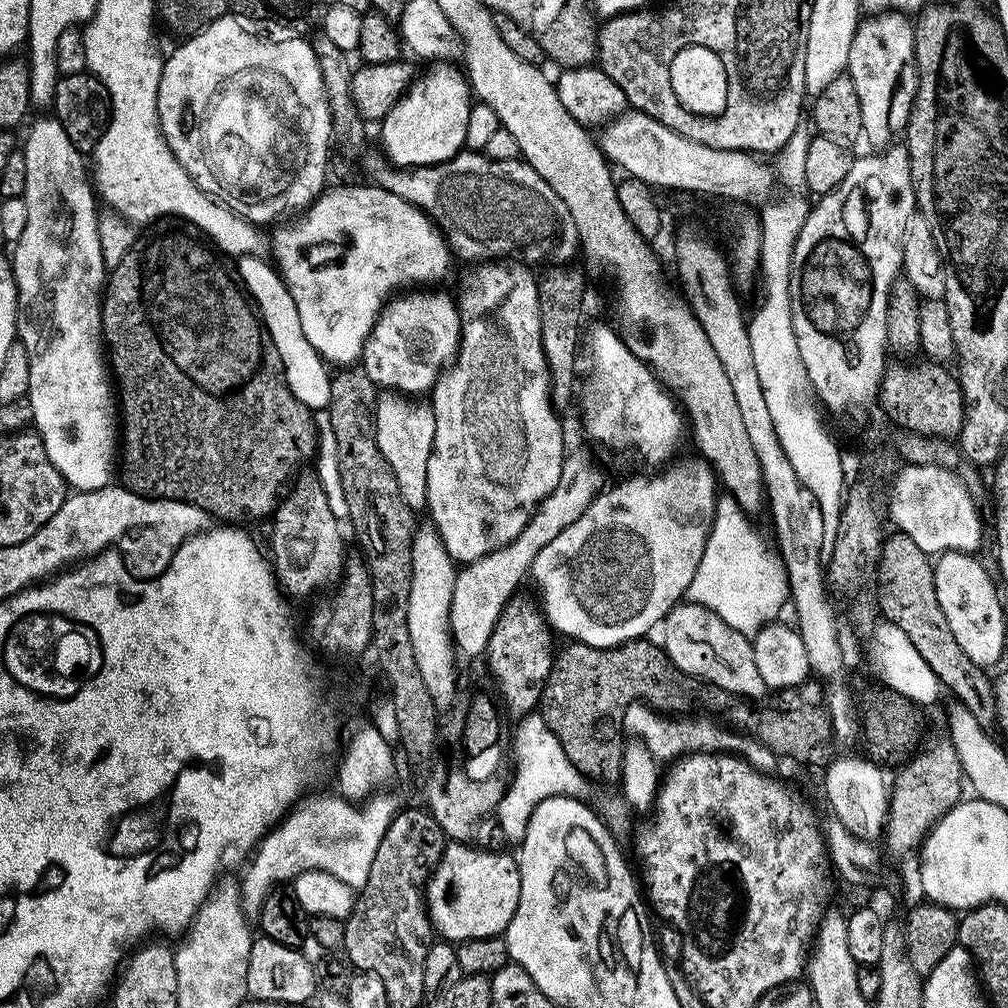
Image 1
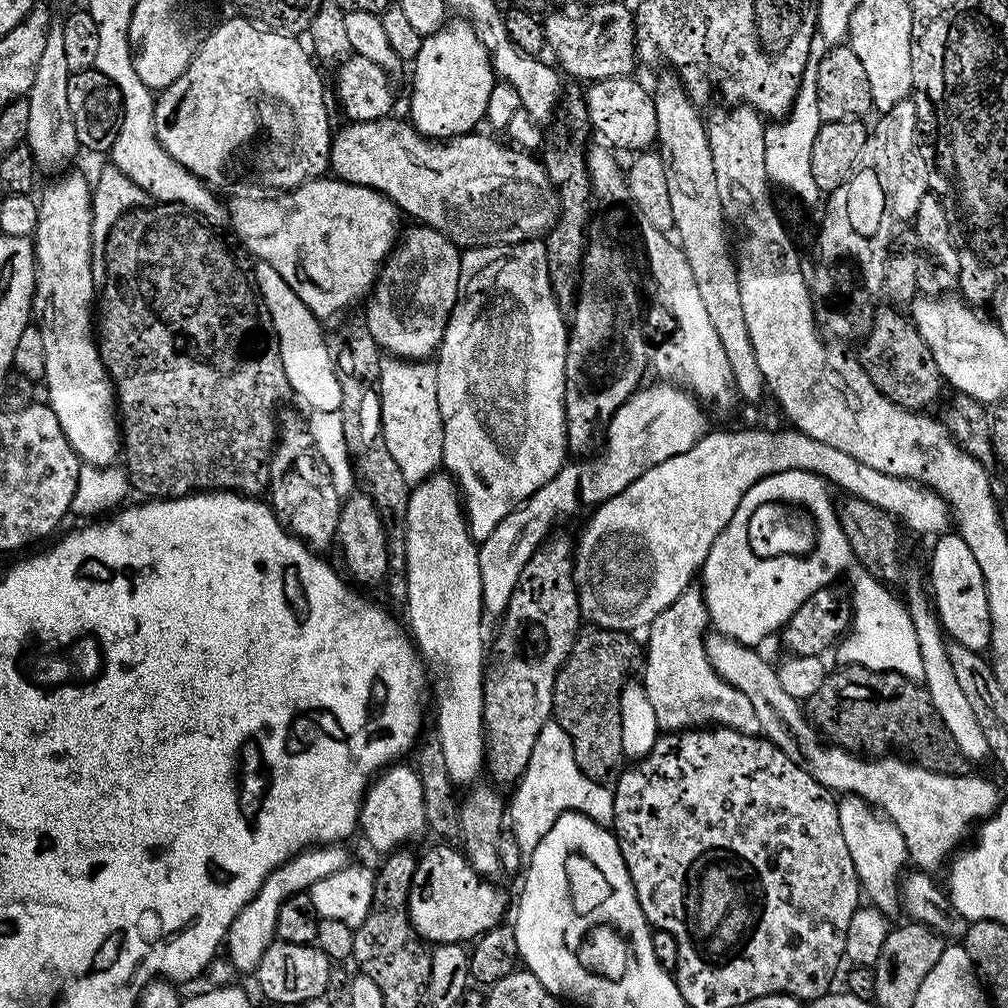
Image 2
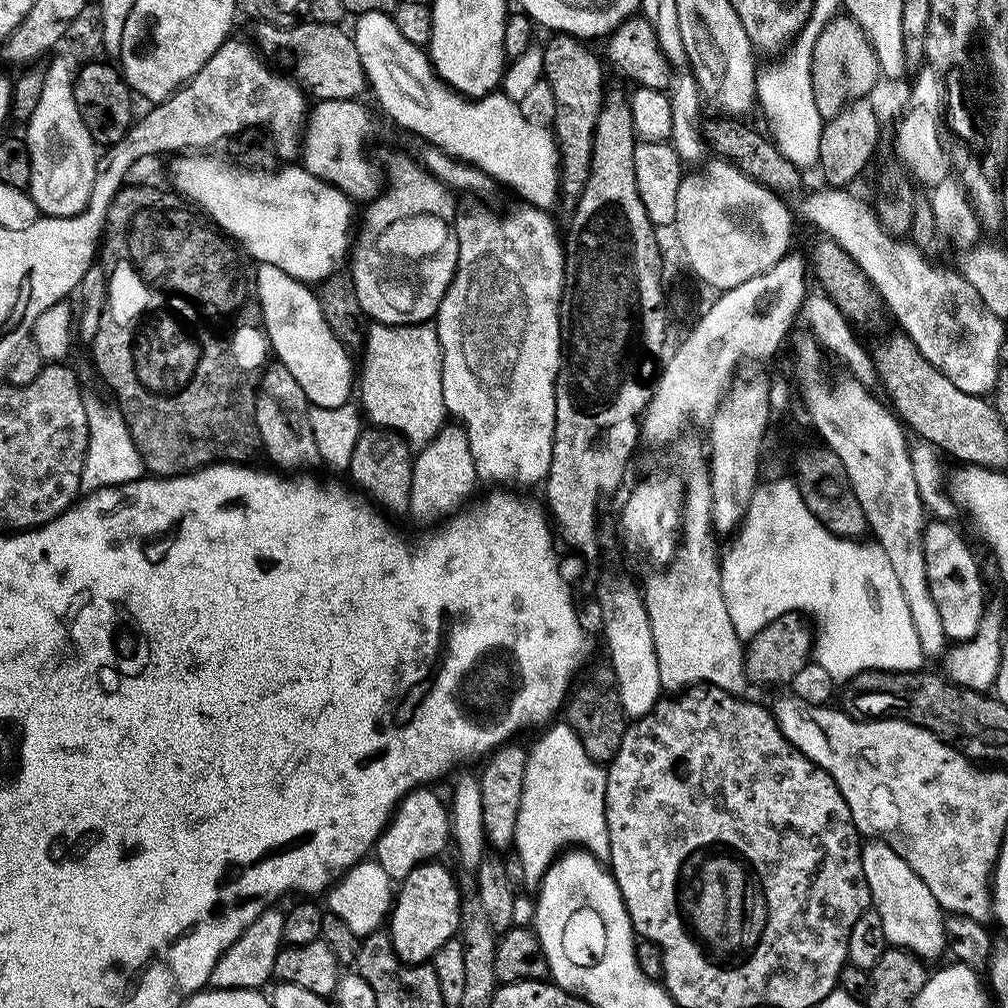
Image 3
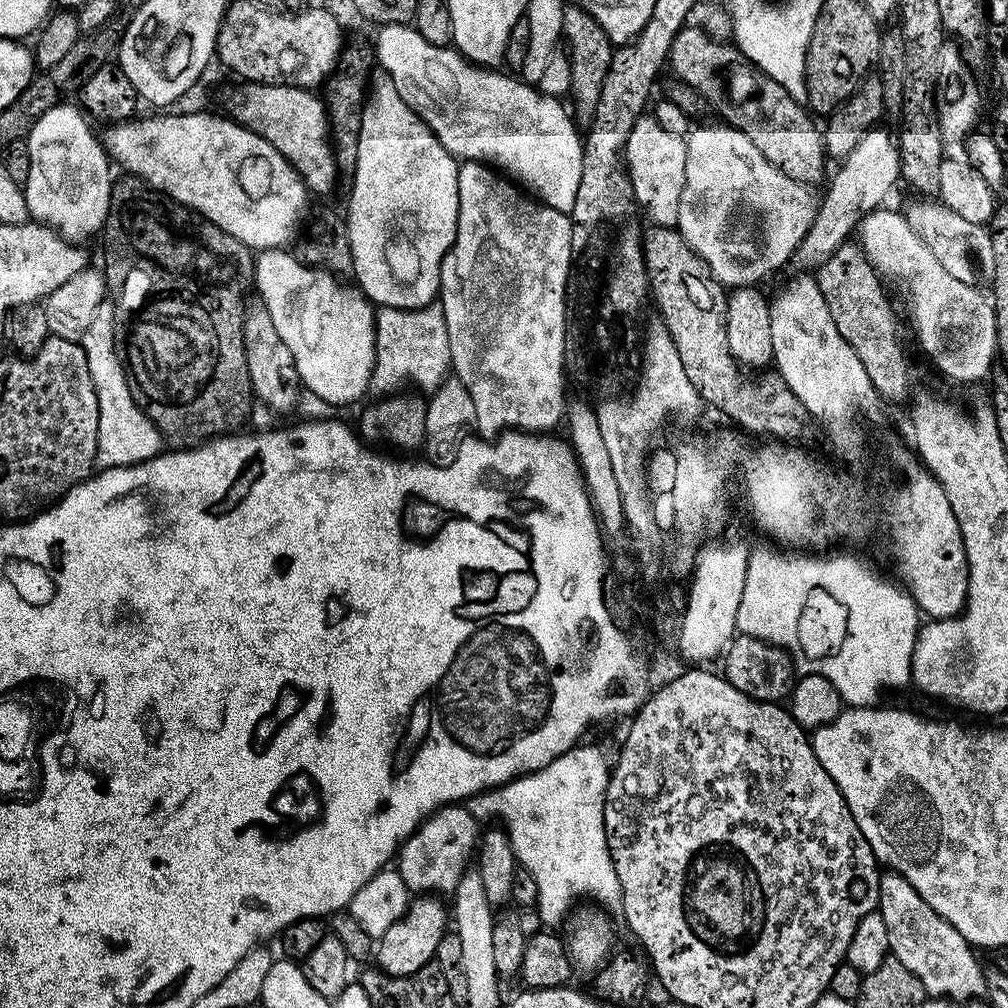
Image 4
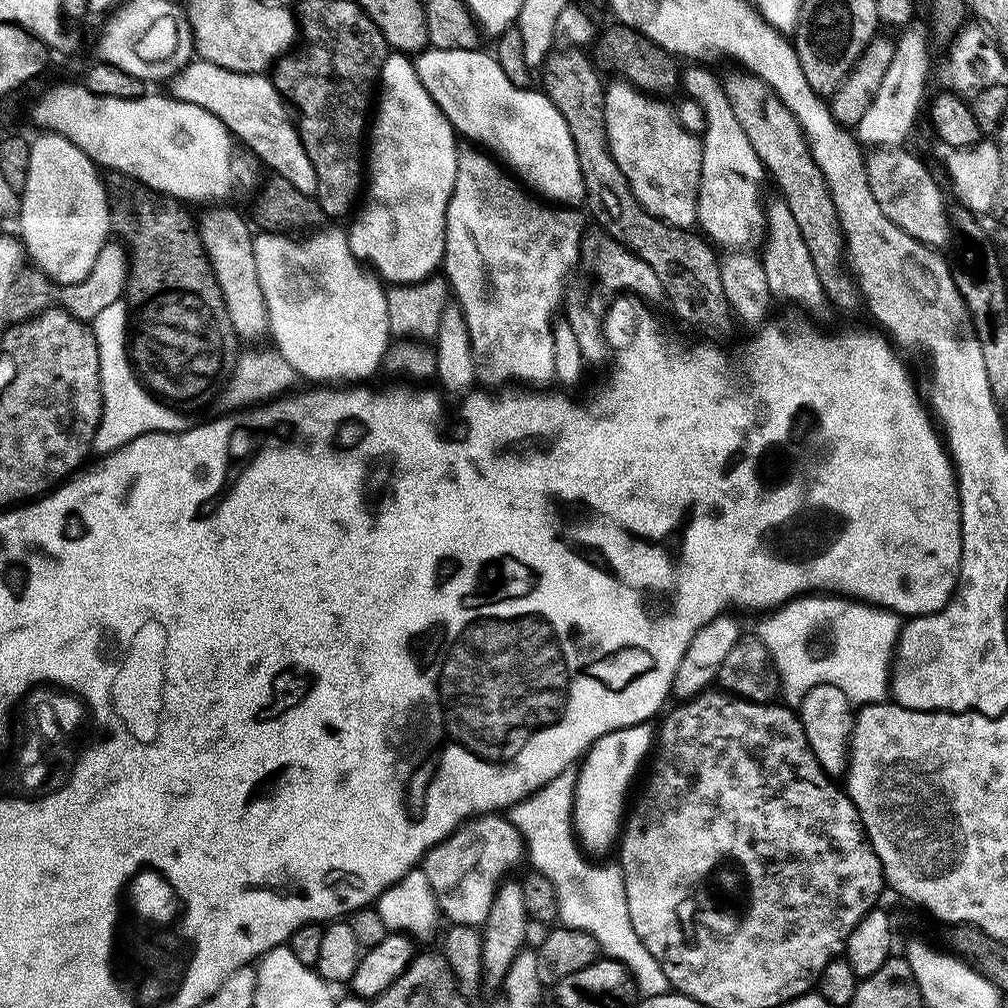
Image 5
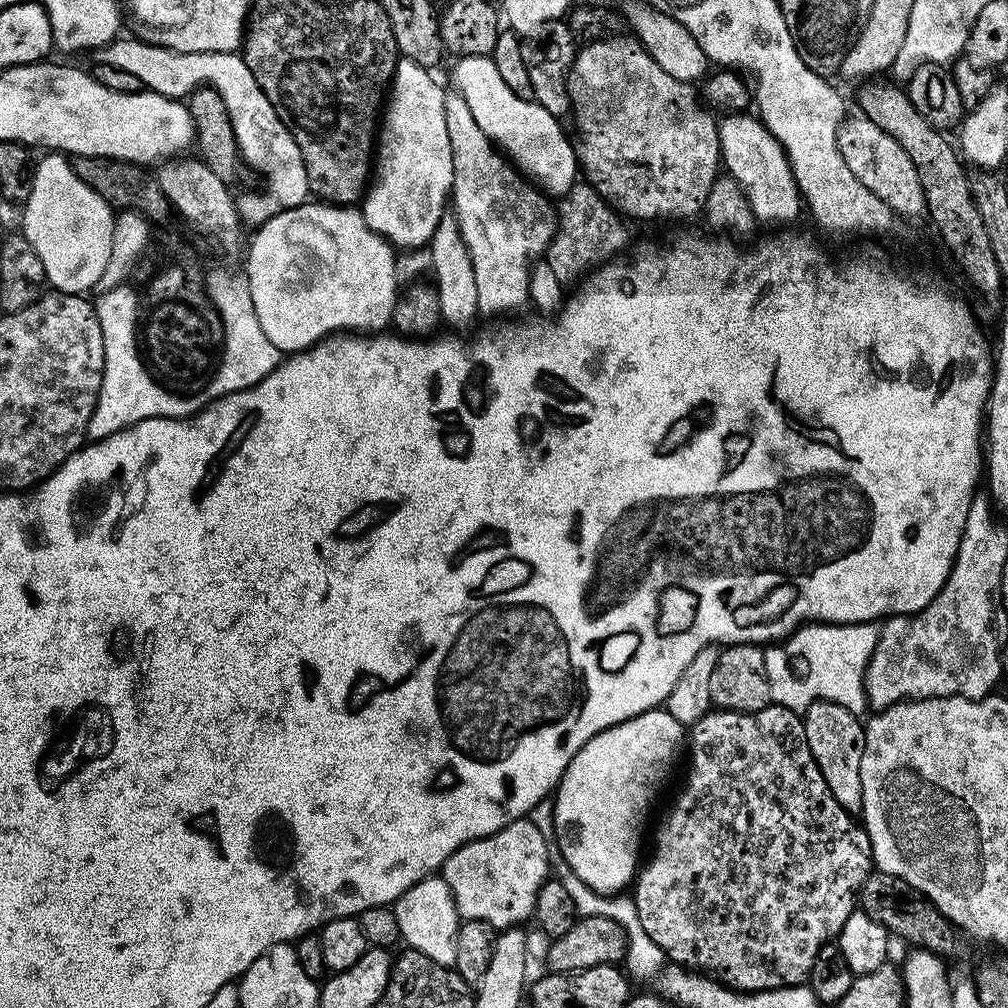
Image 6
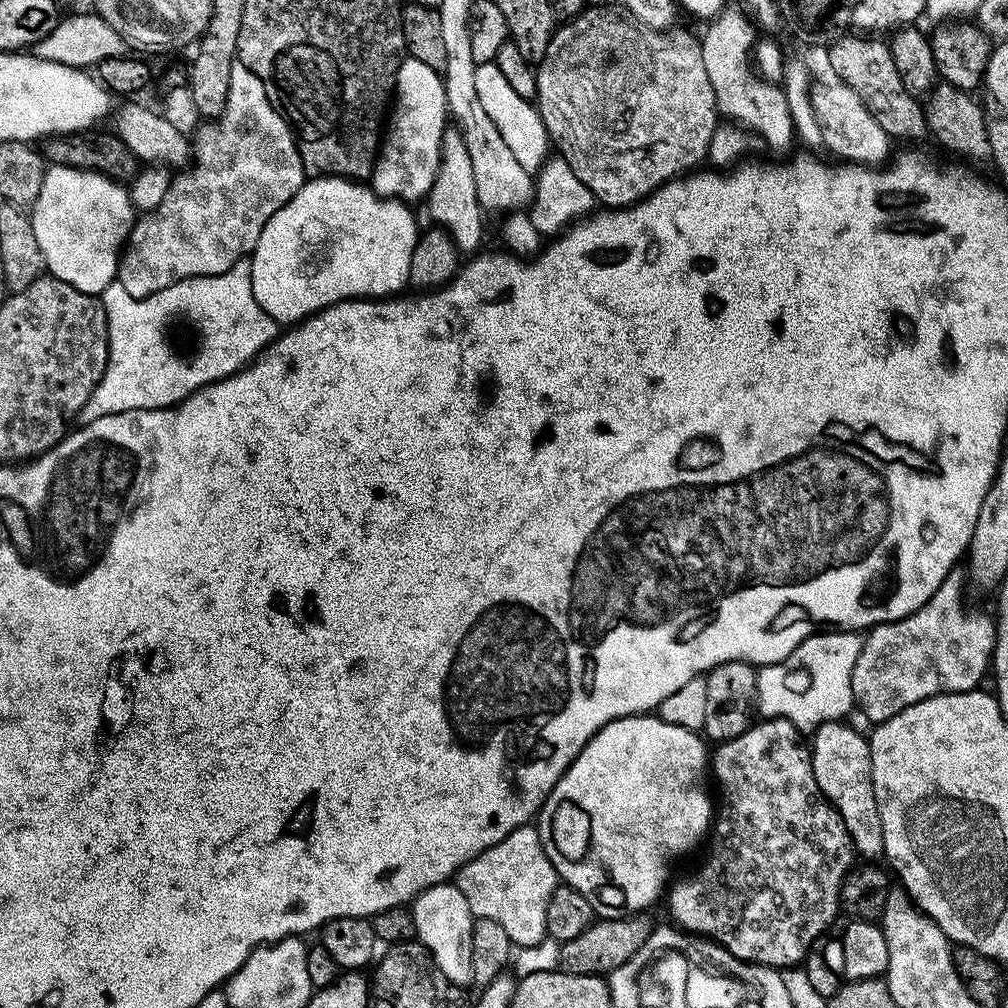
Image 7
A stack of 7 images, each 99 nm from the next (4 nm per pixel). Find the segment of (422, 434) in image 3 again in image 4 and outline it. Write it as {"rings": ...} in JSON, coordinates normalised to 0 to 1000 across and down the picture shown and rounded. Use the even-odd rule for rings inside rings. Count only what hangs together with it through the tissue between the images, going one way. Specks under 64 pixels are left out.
{"rings":[[[429,299],[423,305],[393,306],[375,304],[372,307],[372,363],[369,365],[366,384],[377,393],[385,393],[399,381],[409,379],[423,389],[430,389],[438,382],[447,366],[445,331],[442,324],[441,309],[436,299]]]}

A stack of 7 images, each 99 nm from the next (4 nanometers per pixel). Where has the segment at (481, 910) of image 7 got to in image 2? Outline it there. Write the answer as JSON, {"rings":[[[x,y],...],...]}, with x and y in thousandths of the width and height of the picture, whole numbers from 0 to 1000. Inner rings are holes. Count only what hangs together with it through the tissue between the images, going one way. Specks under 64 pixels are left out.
{"rings":[[[394,756],[376,772],[370,773],[357,800],[355,821],[358,826],[361,824],[366,839],[376,847],[400,842],[417,824],[422,824],[419,776],[412,761],[405,759],[404,762],[401,756]]]}

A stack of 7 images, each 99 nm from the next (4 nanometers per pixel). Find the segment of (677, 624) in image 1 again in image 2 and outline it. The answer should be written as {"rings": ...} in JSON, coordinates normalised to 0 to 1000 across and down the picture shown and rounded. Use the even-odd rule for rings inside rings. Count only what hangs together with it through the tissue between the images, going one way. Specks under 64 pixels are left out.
{"rings":[[[717,629],[707,632],[700,639],[702,656],[715,673],[723,675],[736,685],[736,688],[740,688],[740,692],[744,692],[758,733],[771,738],[817,782],[829,788],[854,790],[862,798],[872,800],[876,809],[895,823],[904,856],[910,862],[928,866],[928,861],[953,840],[952,832],[959,827],[960,820],[979,813],[992,801],[994,791],[991,784],[967,768],[946,770],[942,766],[924,766],[893,748],[858,753],[848,745],[818,736],[810,719],[802,713],[795,695],[784,692],[784,688],[776,685],[770,663],[762,660],[749,642],[734,639]]]}

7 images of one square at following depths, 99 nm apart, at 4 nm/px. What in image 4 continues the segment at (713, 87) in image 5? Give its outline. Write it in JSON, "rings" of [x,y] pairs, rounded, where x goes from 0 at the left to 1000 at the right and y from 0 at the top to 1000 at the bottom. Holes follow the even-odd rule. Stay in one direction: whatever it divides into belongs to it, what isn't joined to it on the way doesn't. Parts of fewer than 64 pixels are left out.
{"rings":[[[709,121],[710,123],[698,123],[695,127],[688,126],[683,131],[681,138],[681,185],[677,187],[677,204],[673,204],[673,227],[679,239],[688,249],[698,257],[700,264],[704,264],[704,268],[708,272],[708,276],[719,287],[727,288],[729,286],[741,283],[753,283],[753,278],[757,274],[762,274],[765,270],[770,270],[778,261],[785,259],[790,252],[790,246],[798,238],[798,233],[804,228],[804,224],[810,219],[812,213],[811,199],[806,199],[807,188],[800,183],[793,183],[788,177],[784,177],[780,173],[776,173],[776,169],[772,169],[772,165],[768,165],[764,161],[760,161],[760,157],[756,157],[756,149],[752,149],[752,145],[748,145],[748,141],[744,141],[744,137],[740,137],[740,133],[736,133],[736,129],[725,127],[723,123],[717,121]]]}

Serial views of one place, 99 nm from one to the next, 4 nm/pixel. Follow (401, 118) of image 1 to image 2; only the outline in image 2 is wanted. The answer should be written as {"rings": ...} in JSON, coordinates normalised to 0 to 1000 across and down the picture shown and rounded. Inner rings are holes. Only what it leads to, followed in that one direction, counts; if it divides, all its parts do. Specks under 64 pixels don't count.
{"rings":[[[459,18],[448,19],[438,24],[436,30],[428,36],[418,39],[417,49],[411,61],[413,72],[409,75],[409,100],[405,103],[406,113],[404,114],[407,116],[409,126],[417,134],[426,137],[465,134],[471,128],[468,126],[475,119],[479,120],[483,116],[486,89],[494,82],[494,76],[488,69],[488,62],[482,46],[474,38],[472,29]]]}

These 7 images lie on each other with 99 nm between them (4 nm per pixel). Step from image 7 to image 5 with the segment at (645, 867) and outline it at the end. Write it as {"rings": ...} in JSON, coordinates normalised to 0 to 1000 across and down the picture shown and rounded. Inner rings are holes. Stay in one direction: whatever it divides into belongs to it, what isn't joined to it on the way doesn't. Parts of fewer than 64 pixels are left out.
{"rings":[[[640,716],[614,722],[593,732],[579,747],[571,766],[571,787],[567,801],[567,819],[576,841],[584,846],[599,845],[606,837],[608,840],[612,836],[621,810],[619,797],[623,794],[623,781],[634,768],[635,757],[644,753],[648,742],[649,722],[646,717]]]}

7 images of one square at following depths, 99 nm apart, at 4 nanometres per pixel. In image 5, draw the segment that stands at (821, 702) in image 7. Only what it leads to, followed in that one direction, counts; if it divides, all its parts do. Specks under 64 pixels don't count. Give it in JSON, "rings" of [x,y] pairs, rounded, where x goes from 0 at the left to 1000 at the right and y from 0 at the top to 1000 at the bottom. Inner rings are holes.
{"rings":[[[799,589],[755,610],[751,615],[754,616],[750,619],[750,631],[768,657],[774,688],[783,701],[791,701],[800,688],[812,680],[829,681],[847,700],[872,697],[880,689],[884,653],[895,622],[889,608],[828,589]]]}

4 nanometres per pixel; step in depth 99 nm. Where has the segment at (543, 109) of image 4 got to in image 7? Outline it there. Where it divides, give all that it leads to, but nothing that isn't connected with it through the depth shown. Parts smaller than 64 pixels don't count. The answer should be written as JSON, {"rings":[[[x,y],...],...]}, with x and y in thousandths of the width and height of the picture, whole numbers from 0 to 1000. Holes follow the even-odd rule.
{"rings":[[[490,62],[473,63],[470,86],[474,88],[474,101],[478,101],[478,109],[482,109],[482,113],[486,113],[486,121],[494,125],[494,133],[498,133],[498,141],[506,145],[510,157],[514,157],[514,162],[524,171],[529,173],[534,171],[546,153],[544,148],[546,136],[535,110],[511,91],[510,85],[502,81],[498,69],[494,69]]]}

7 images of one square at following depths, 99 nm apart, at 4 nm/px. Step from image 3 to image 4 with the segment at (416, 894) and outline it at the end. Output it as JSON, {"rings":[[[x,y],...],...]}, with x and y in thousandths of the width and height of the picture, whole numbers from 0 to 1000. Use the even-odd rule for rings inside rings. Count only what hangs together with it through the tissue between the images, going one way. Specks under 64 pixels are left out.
{"rings":[[[429,887],[414,888],[401,904],[401,909],[395,911],[383,927],[376,929],[371,940],[371,952],[378,964],[385,968],[406,968],[419,962],[419,958],[430,955],[435,935],[438,935],[440,926],[446,921],[445,902],[440,902],[437,893],[439,892]]]}

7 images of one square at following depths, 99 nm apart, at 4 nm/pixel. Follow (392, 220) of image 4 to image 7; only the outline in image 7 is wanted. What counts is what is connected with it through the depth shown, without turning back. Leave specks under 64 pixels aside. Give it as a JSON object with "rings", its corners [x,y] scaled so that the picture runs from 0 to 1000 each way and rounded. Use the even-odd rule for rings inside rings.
{"rings":[[[402,58],[397,69],[397,81],[391,92],[387,122],[367,176],[369,189],[374,194],[398,200],[420,199],[431,185],[432,174],[435,173],[437,146],[445,119],[439,74],[427,69],[423,62]]]}

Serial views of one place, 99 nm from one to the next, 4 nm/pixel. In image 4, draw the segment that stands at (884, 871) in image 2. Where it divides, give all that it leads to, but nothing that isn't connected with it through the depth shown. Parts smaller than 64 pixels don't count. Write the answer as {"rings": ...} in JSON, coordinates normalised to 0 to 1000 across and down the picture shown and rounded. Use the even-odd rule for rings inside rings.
{"rings":[[[881,863],[873,870],[873,896],[871,903],[879,915],[879,927],[883,927],[881,943],[884,951],[895,954],[903,966],[915,974],[918,985],[925,990],[939,990],[941,993],[960,992],[963,988],[975,989],[976,963],[968,953],[969,945],[938,911],[927,907],[919,895],[890,865]]]}

